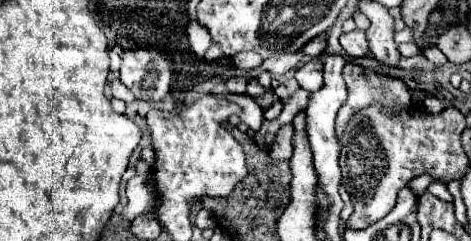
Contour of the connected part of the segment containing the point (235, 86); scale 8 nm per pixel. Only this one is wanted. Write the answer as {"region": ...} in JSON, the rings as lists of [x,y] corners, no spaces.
{"region":[[[247,77],[229,79],[225,85],[227,85],[227,91],[229,91],[229,93],[237,93],[237,95],[243,95],[243,93],[245,93],[245,89],[247,89]]]}

